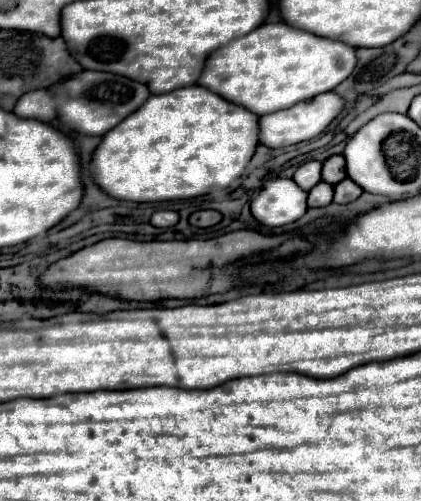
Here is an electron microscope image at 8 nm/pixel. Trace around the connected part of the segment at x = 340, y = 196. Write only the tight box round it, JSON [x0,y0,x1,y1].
[333,179,363,203]

